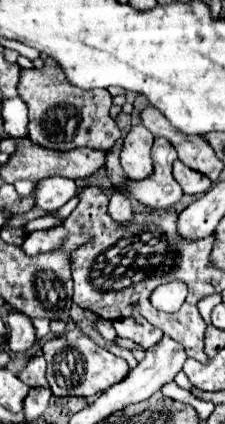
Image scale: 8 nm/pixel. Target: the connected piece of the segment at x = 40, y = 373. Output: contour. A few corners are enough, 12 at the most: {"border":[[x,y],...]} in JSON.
{"border":[[44,357],[28,361],[18,377],[28,387],[50,387]]}

